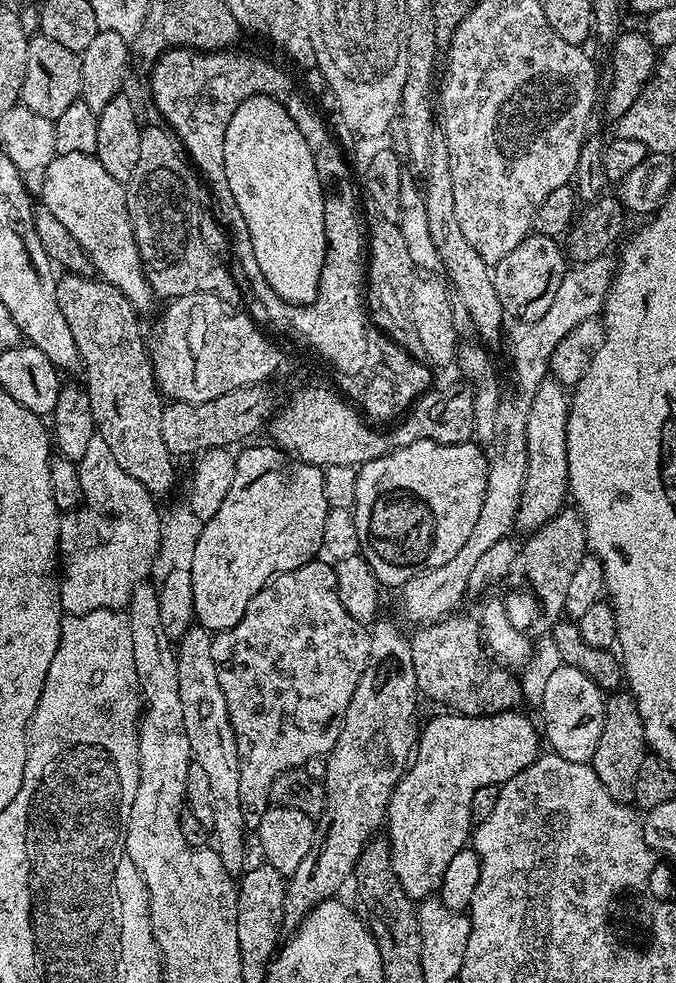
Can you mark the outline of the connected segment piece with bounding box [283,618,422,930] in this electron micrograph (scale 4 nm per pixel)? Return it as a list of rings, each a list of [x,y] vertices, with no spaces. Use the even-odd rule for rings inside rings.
[[[377,619],[370,628],[370,658],[366,662],[366,670],[362,670],[362,678],[358,678],[358,690],[354,690],[354,698],[350,698],[350,706],[346,706],[338,742],[323,761],[324,813],[316,820],[314,842],[310,842],[310,850],[306,858],[302,858],[298,870],[294,870],[294,874],[286,880],[285,929],[294,930],[307,918],[314,906],[333,899],[339,893],[336,891],[343,886],[344,879],[347,876],[349,879],[355,873],[356,863],[365,844],[379,833],[376,832],[379,828],[381,831],[388,814],[392,791],[408,769],[418,743],[416,699],[421,699],[421,696],[418,678],[414,678],[414,658],[409,637],[400,633],[400,628],[394,621]]]

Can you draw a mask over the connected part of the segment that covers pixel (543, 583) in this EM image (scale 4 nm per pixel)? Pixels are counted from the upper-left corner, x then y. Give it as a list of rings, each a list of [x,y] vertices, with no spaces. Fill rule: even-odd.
[[[576,510],[559,512],[549,524],[545,524],[539,532],[529,535],[525,540],[528,541],[519,545],[510,583],[518,591],[533,592],[540,599],[540,609],[529,614],[528,624],[534,631],[548,634],[565,615],[566,593],[570,581],[574,579],[574,570],[578,570],[578,562],[582,562],[589,551],[584,520]]]

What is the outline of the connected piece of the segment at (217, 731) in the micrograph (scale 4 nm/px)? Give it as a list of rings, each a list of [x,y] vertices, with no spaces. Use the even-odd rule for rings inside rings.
[[[193,626],[175,645],[178,662],[178,695],[182,701],[182,726],[186,726],[186,739],[190,742],[192,763],[202,766],[210,781],[210,806],[214,813],[214,826],[210,829],[215,841],[216,853],[222,858],[222,866],[233,874],[245,871],[244,859],[248,856],[248,844],[244,841],[246,825],[242,818],[242,798],[238,794],[240,759],[238,742],[234,738],[234,726],[230,726],[230,714],[226,710],[226,694],[218,683],[218,670],[214,670],[213,633]]]

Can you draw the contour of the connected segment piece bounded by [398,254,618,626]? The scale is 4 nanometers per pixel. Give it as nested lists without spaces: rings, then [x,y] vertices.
[[[605,254],[567,269],[561,285],[558,286],[557,297],[546,310],[545,317],[522,330],[524,332],[514,346],[514,395],[501,399],[497,419],[494,421],[494,438],[488,446],[486,494],[482,498],[482,510],[478,510],[478,522],[474,522],[474,530],[470,530],[466,546],[462,546],[462,550],[458,550],[458,554],[454,554],[450,562],[419,572],[399,589],[404,616],[412,626],[435,624],[437,620],[453,615],[459,609],[456,607],[459,606],[460,599],[464,600],[468,595],[467,582],[478,558],[494,543],[508,538],[516,528],[516,515],[525,486],[526,463],[529,461],[526,452],[526,420],[529,418],[534,395],[537,394],[538,386],[549,375],[553,350],[558,342],[562,342],[570,329],[586,320],[595,319],[603,311],[617,263],[613,255]]]

